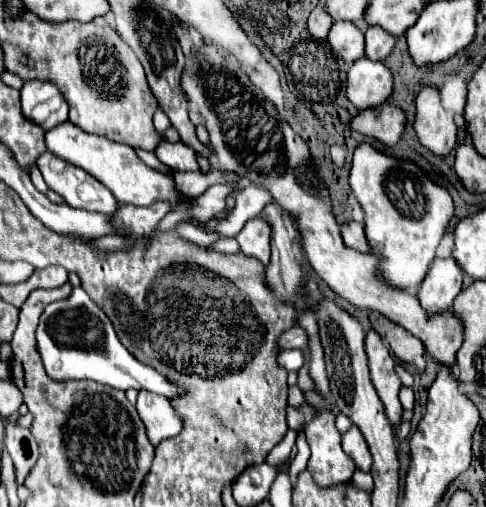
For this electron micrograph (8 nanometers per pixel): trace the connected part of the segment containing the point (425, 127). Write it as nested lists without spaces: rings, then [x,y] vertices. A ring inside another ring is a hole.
[[[425,87],[419,93],[413,129],[419,143],[435,157],[447,157],[457,143],[457,125],[453,117],[453,111],[441,107],[435,87]]]

